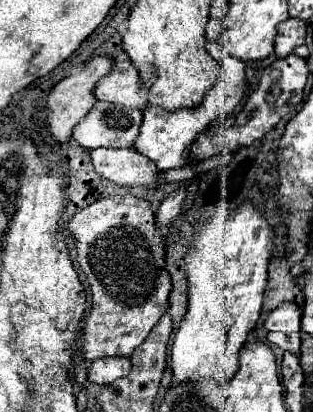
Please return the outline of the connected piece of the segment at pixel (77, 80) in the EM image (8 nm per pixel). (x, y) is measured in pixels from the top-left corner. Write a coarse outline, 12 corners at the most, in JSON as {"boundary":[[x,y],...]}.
{"boundary":[[93,57],[65,77],[45,101],[45,127],[67,143],[97,101],[95,83],[113,67]]}

